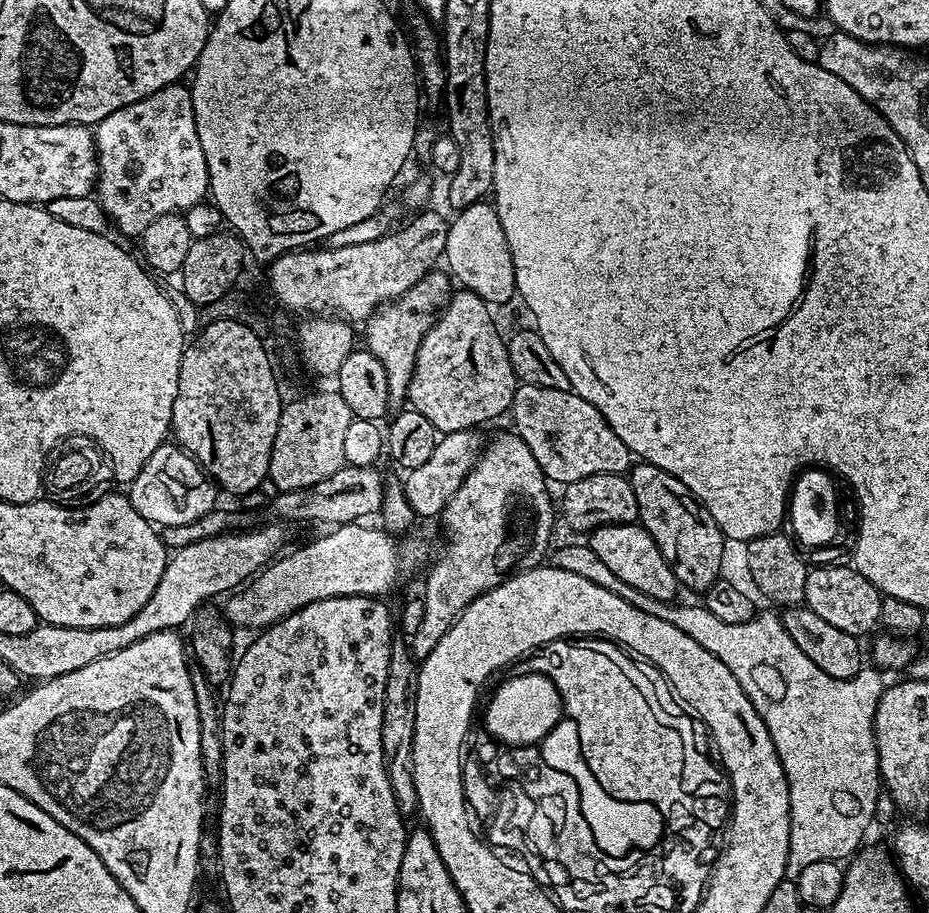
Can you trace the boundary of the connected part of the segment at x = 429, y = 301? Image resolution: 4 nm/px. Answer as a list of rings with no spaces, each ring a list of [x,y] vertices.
[[[440,271],[428,272],[410,290],[406,290],[392,303],[377,308],[372,313],[372,317],[366,321],[366,328],[368,328],[367,351],[372,352],[374,358],[378,358],[378,362],[382,362],[382,366],[386,366],[386,382],[390,386],[389,405],[396,406],[398,404],[397,406],[400,406],[407,401],[410,378],[414,374],[416,355],[420,349],[422,338],[426,338],[426,334],[436,322],[436,317],[447,308],[449,300],[454,295],[453,281],[450,279],[449,273]]]

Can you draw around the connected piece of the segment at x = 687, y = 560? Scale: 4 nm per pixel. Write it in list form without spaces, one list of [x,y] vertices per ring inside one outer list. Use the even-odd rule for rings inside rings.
[[[633,463],[627,478],[638,502],[638,523],[658,542],[658,550],[662,550],[662,558],[670,562],[678,583],[685,589],[693,588],[697,594],[707,592],[708,587],[720,579],[719,567],[726,539],[710,510],[706,510],[674,474],[666,474],[666,470],[653,464]]]

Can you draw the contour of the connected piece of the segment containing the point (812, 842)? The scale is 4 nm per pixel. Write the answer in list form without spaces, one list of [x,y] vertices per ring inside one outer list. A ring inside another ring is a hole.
[[[696,604],[672,608],[665,611],[663,617],[666,622],[678,626],[686,638],[694,638],[698,646],[706,646],[718,662],[723,662],[730,669],[730,674],[738,678],[738,686],[742,686],[750,702],[754,702],[754,710],[758,710],[762,722],[766,722],[766,730],[770,730],[770,738],[788,779],[790,794],[790,850],[785,877],[795,881],[798,874],[813,862],[847,861],[861,847],[860,839],[872,824],[880,796],[882,800],[874,718],[886,680],[872,666],[861,667],[859,674],[849,680],[830,678],[826,670],[818,670],[818,666],[798,650],[798,642],[790,638],[783,619],[777,613],[775,616],[775,611],[761,611],[751,620],[735,624],[722,622],[722,618],[710,614],[708,608]]]

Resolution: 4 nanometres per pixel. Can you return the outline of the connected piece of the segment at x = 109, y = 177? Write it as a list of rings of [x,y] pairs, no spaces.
[[[180,82],[167,84],[162,90],[144,96],[130,106],[114,110],[114,114],[102,118],[99,124],[95,125],[94,139],[98,169],[95,195],[109,221],[115,226],[117,224],[126,235],[133,238],[143,236],[146,226],[150,226],[154,218],[179,209],[180,167],[183,164],[199,165],[204,159],[202,144],[198,142],[196,133],[192,94]]]

